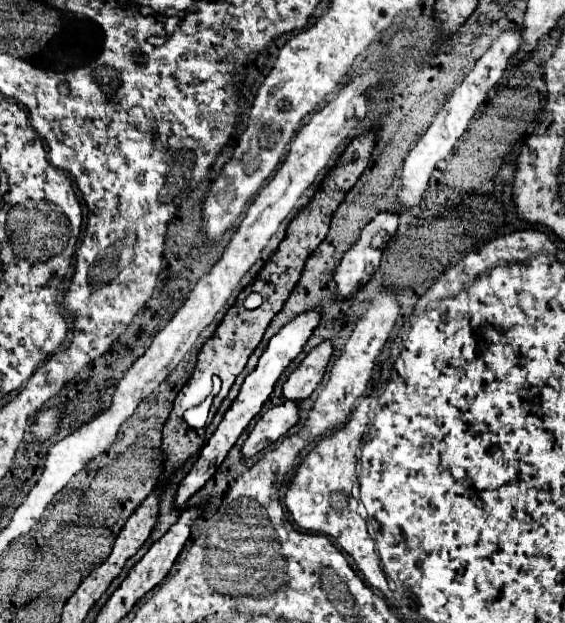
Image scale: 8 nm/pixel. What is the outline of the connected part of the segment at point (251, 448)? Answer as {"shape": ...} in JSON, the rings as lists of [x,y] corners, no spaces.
{"shape":[[[284,401],[272,409],[268,409],[254,429],[250,431],[246,443],[242,445],[242,455],[252,457],[258,451],[266,449],[270,443],[286,435],[300,419],[300,405],[294,401]]]}

